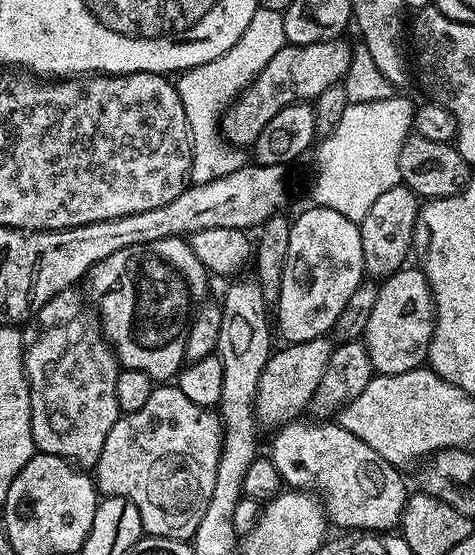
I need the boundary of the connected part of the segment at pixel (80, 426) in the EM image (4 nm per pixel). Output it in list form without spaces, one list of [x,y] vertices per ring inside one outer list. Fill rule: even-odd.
[[[68,289],[57,293],[47,304],[41,305],[38,312],[25,323],[23,333],[23,368],[27,370],[27,384],[31,390],[31,432],[35,442],[36,452],[53,457],[66,459],[68,463],[79,469],[93,469],[101,457],[101,449],[105,449],[105,437],[109,437],[109,429],[120,417],[119,406],[117,405],[117,377],[121,370],[121,364],[115,357],[106,339],[103,338],[100,328],[94,322],[91,323],[83,316],[83,303],[75,289]]]

